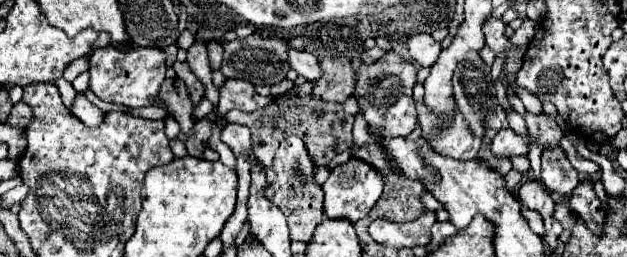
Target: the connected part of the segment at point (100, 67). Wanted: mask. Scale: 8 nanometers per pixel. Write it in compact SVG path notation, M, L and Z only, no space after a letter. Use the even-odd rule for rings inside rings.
M106 46L94 50L90 58L90 90L106 102L114 102L120 106L160 106L166 108L166 102L160 98L160 86L166 78L166 52L162 48L134 48L134 46Z

